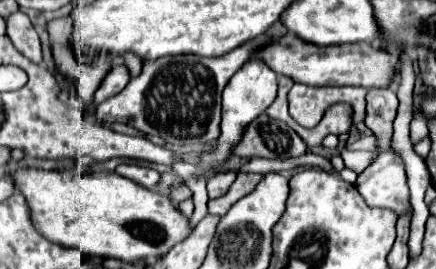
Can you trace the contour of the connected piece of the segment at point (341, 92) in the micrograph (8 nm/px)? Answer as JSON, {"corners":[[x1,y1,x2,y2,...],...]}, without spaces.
{"corners":[[294,83,288,93,290,115,302,127,316,127,320,123,324,111,340,101,346,101,354,109,354,123,364,121,364,87,308,87]]}

